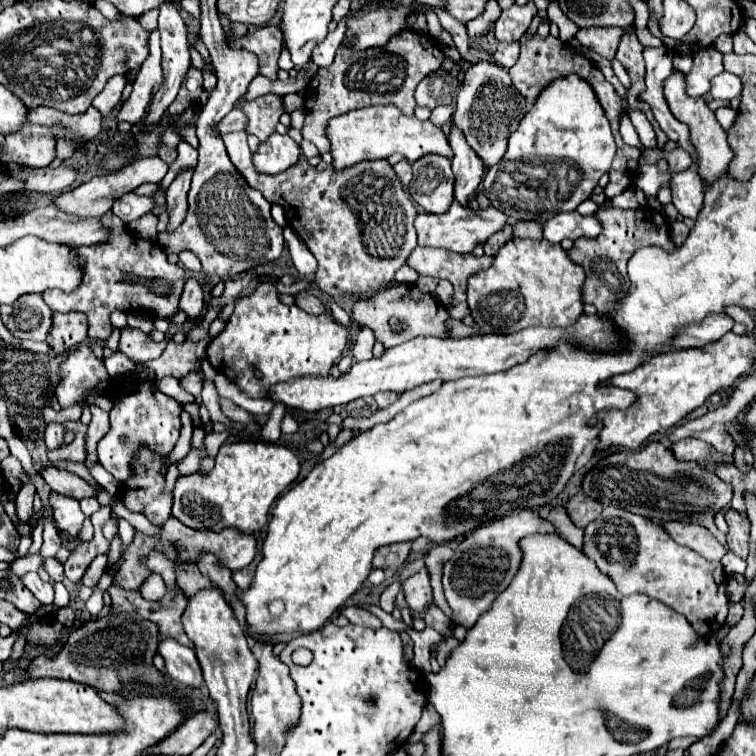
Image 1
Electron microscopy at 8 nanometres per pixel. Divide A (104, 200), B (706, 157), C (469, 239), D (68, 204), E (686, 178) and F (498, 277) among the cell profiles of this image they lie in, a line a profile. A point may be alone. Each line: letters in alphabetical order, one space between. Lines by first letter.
A D
B
C
E
F

